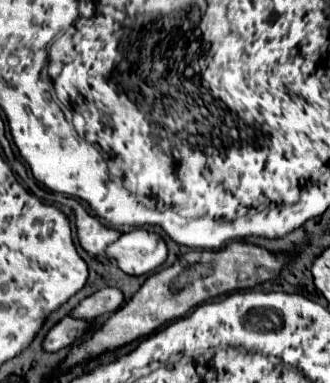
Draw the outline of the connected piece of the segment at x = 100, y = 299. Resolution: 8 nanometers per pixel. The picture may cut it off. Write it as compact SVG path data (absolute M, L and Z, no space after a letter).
M105 287L105 289L99 289L97 293L93 293L91 297L87 297L85 301L81 301L71 311L71 315L83 317L83 319L97 319L97 317L105 317L105 315L115 313L123 303L125 303L125 295L121 289Z

